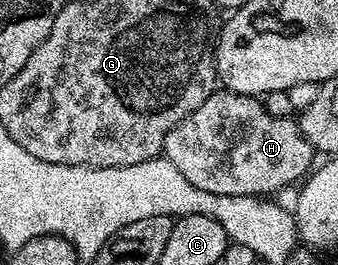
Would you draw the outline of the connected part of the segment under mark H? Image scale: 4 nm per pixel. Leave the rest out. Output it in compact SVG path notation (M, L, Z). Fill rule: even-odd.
M218 90L209 95L207 102L203 102L199 110L180 120L165 135L163 156L173 163L175 170L179 170L183 178L187 178L187 182L191 182L191 186L199 186L199 190L211 190L211 194L265 198L273 194L269 192L277 192L288 184L296 185L304 181L314 167L315 149L302 135L298 123L287 116L275 118L258 97Z

